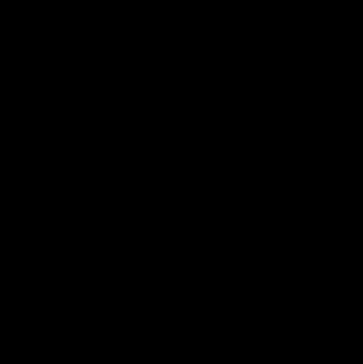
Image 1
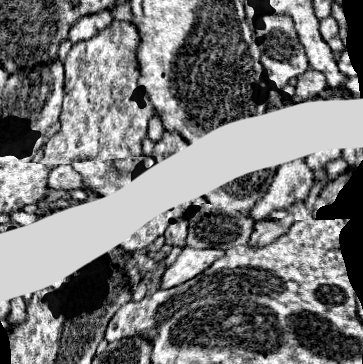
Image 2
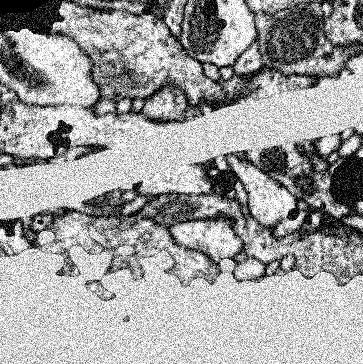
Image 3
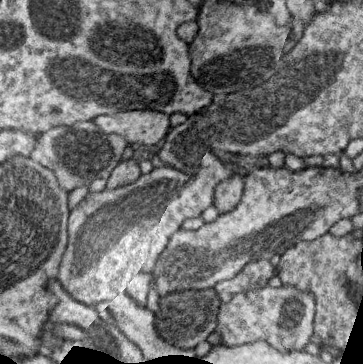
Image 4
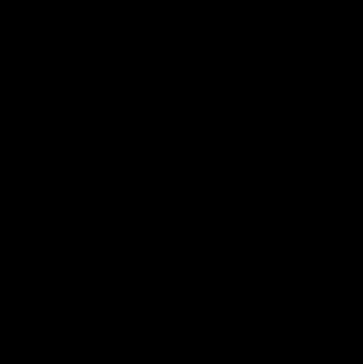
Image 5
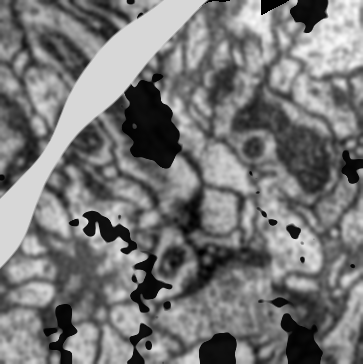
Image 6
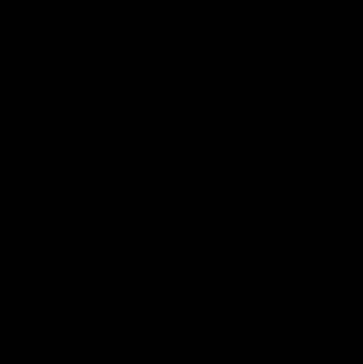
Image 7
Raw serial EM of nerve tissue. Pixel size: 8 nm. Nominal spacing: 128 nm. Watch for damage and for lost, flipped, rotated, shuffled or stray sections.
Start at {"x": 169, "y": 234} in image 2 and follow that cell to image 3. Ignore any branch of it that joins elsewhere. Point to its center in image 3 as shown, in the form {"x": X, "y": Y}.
{"x": 166, "y": 105}

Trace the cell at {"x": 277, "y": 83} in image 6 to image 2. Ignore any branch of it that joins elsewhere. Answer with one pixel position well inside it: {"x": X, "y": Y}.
{"x": 62, "y": 178}

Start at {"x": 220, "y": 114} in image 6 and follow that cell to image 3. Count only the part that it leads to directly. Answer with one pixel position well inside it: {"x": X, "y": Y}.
{"x": 287, "y": 155}

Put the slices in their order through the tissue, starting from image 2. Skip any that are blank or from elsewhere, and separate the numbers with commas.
2, 4, 3, 6

